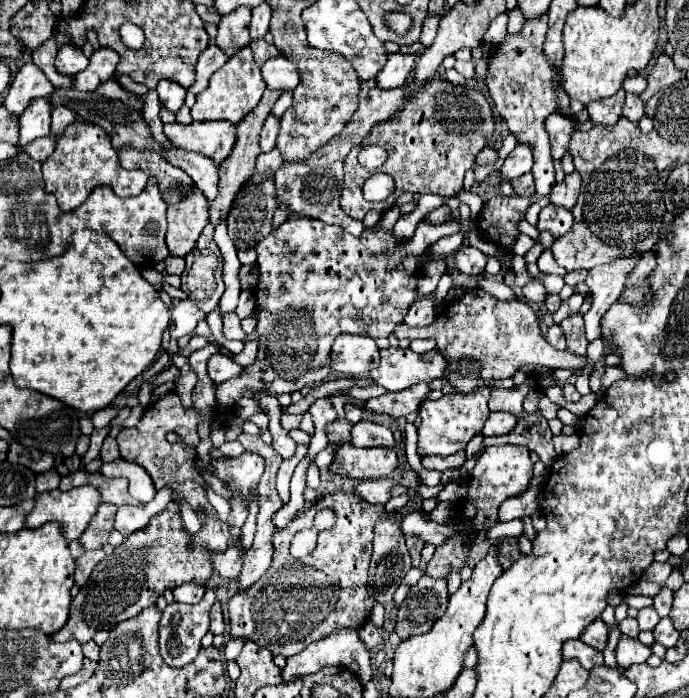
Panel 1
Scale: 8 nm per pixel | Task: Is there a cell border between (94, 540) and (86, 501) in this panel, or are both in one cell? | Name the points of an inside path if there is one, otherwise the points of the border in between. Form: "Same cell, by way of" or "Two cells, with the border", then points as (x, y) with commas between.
Two cells, with the border (78, 540), (86, 532), (87, 526), (90, 525), (92, 519), (94, 519), (95, 514), (97, 513), (98, 507), (103, 502)

